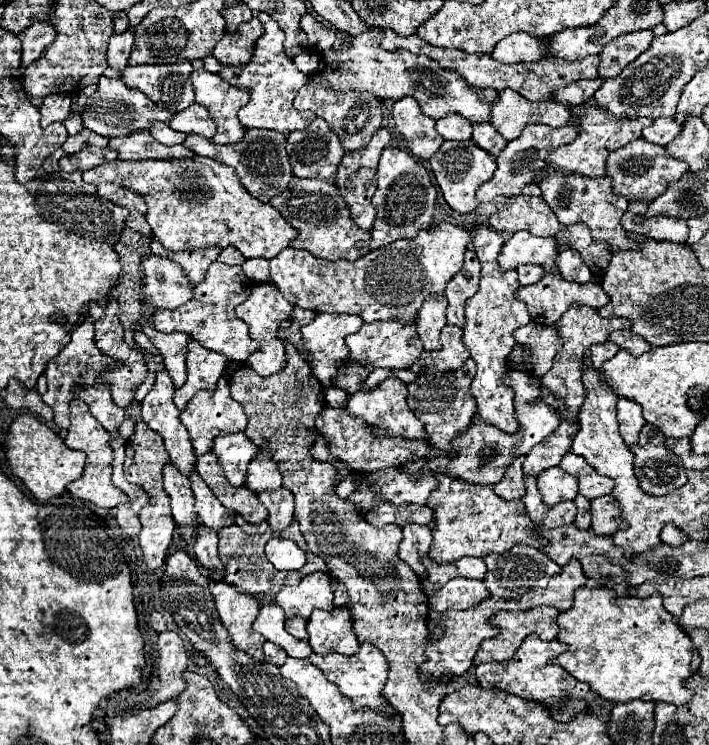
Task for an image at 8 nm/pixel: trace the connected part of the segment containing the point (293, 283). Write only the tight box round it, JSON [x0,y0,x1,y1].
[270,221,470,323]

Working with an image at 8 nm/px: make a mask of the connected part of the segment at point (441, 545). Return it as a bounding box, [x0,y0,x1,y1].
[430,473,542,561]

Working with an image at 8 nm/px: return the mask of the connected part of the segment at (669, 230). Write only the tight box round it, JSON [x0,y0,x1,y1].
[622,201,688,243]

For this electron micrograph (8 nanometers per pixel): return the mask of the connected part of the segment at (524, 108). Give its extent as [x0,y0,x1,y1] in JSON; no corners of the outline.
[490,89,568,141]

